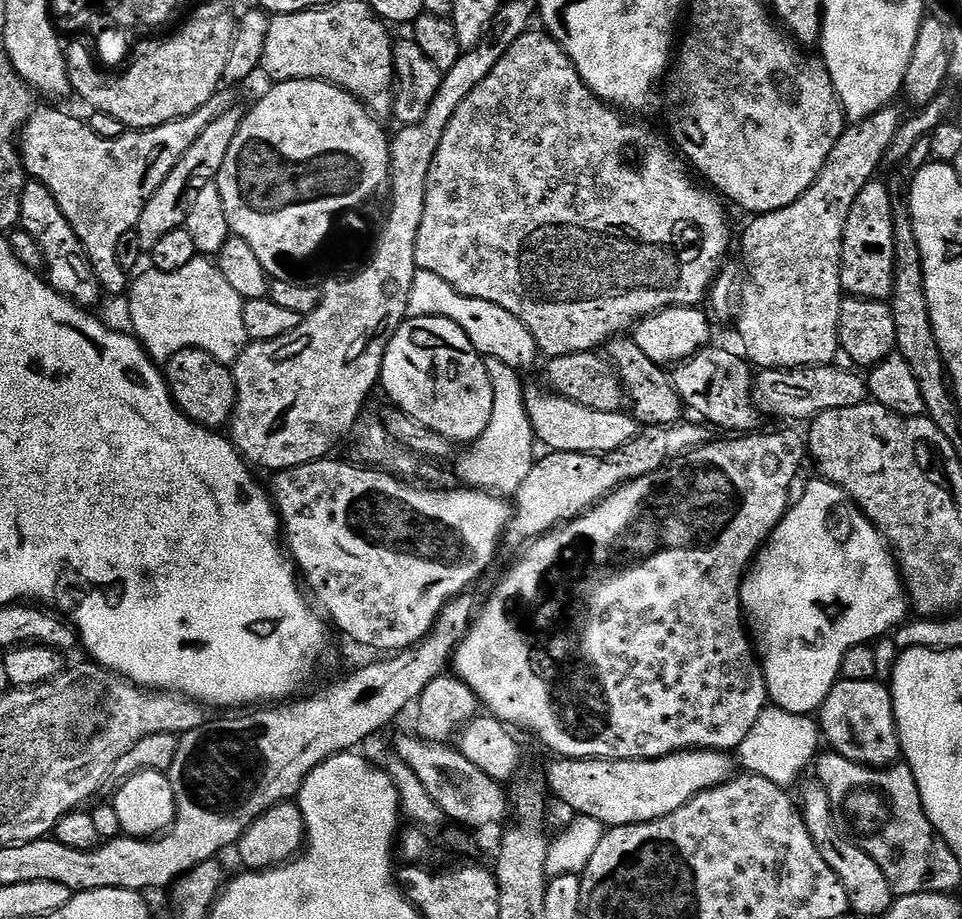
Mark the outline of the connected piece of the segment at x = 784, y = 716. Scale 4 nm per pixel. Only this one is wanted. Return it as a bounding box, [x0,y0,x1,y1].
[738,706,822,790]

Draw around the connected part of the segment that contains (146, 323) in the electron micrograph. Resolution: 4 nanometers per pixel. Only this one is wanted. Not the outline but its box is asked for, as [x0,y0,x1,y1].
[126,258,249,366]

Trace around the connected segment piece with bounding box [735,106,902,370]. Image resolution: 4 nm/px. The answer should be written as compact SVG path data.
M889 106L870 118L857 120L845 127L844 133L834 142L834 150L818 178L790 206L757 215L744 232L744 264L748 267L748 281L743 281L738 292L738 319L736 328L744 343L743 355L757 369L809 368L812 364L831 364L840 351L840 259L844 245L846 218L854 198L877 175L884 164L884 152L898 130L902 113L896 106Z

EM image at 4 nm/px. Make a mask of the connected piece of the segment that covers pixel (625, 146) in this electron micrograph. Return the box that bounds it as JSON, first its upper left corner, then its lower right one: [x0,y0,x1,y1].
[414,30,732,358]

